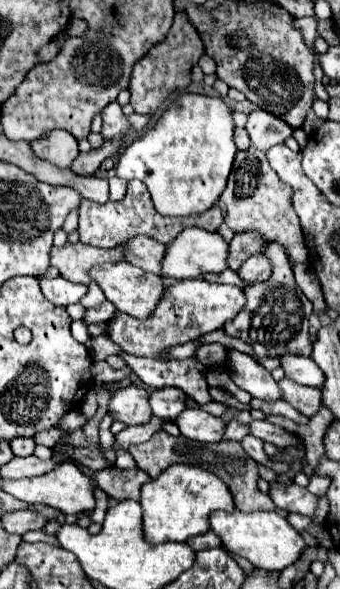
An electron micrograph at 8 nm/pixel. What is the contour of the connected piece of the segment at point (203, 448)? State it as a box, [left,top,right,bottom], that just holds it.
[131,431,275,511]

